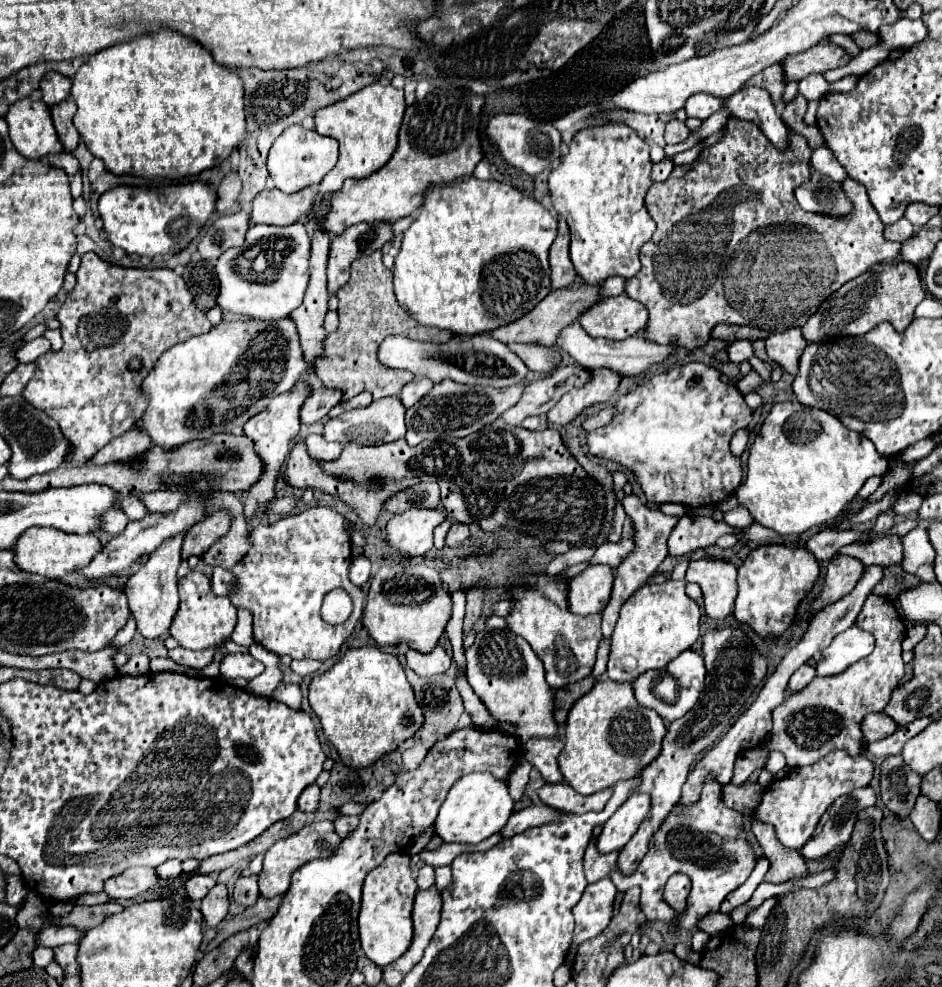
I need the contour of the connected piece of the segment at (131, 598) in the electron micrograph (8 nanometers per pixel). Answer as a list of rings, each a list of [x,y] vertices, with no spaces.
[[[174,536],[172,540],[166,540],[156,552],[152,552],[148,562],[142,564],[138,568],[138,572],[134,572],[126,582],[128,604],[132,610],[132,616],[138,624],[138,632],[144,638],[152,638],[152,640],[162,638],[170,630],[172,620],[176,616],[176,608],[178,608],[178,588],[176,588],[178,576],[176,576],[176,570],[182,562],[180,546],[182,546],[182,536]]]

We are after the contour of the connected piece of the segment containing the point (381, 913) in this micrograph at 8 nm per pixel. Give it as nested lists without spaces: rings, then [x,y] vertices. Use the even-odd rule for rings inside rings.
[[[392,852],[386,860],[374,868],[362,886],[362,908],[358,918],[360,928],[360,944],[364,954],[378,966],[386,968],[394,960],[398,960],[412,944],[412,904],[418,886],[412,878],[410,856],[406,852]]]

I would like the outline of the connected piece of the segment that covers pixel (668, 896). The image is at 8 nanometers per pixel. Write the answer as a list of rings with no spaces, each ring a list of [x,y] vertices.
[[[672,876],[664,890],[664,902],[676,912],[684,912],[687,896],[691,889],[691,881],[686,876]]]

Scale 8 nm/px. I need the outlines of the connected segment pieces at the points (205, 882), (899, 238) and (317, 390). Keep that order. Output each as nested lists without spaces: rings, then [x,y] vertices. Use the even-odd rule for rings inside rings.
[[[194,874],[192,878],[188,878],[188,882],[186,882],[184,888],[186,888],[188,898],[194,900],[194,902],[198,902],[198,900],[202,900],[202,896],[208,894],[210,888],[214,888],[214,886],[216,886],[216,880],[214,880],[212,876],[208,876],[208,874]]]
[[[902,218],[902,220],[898,220],[896,224],[884,228],[884,238],[886,238],[886,240],[892,240],[892,242],[906,242],[914,232],[916,232],[914,224],[912,224],[910,220]]]
[[[312,374],[308,378],[312,384],[312,394],[306,398],[304,408],[300,410],[302,424],[314,424],[314,422],[326,418],[328,412],[342,402],[342,392],[336,392],[334,388],[326,388],[320,382],[320,378],[316,378]]]

